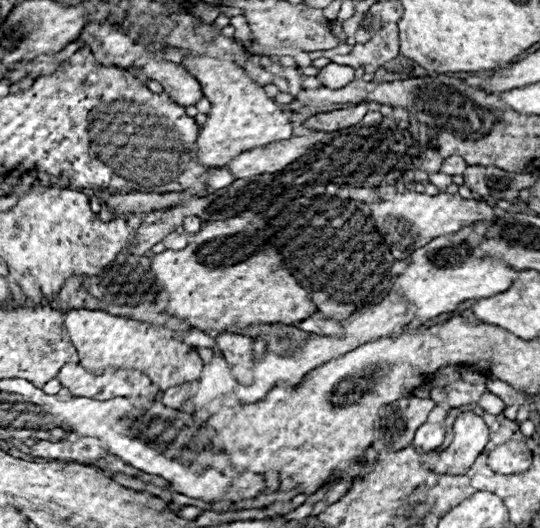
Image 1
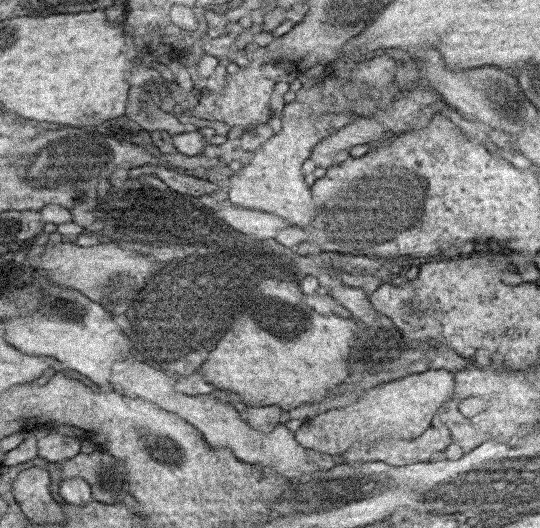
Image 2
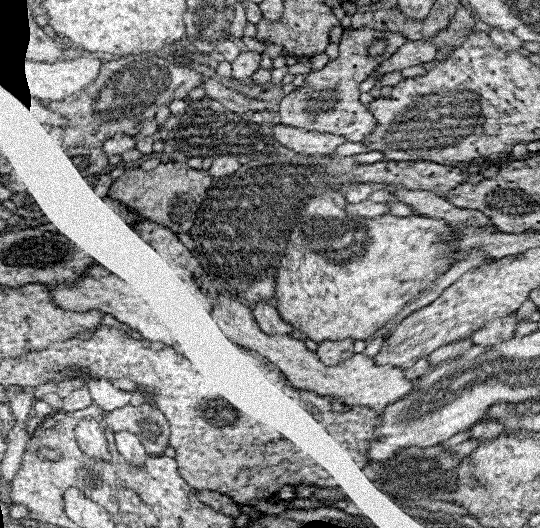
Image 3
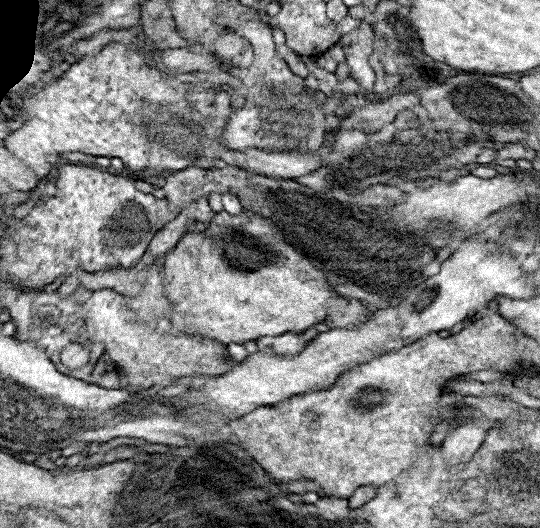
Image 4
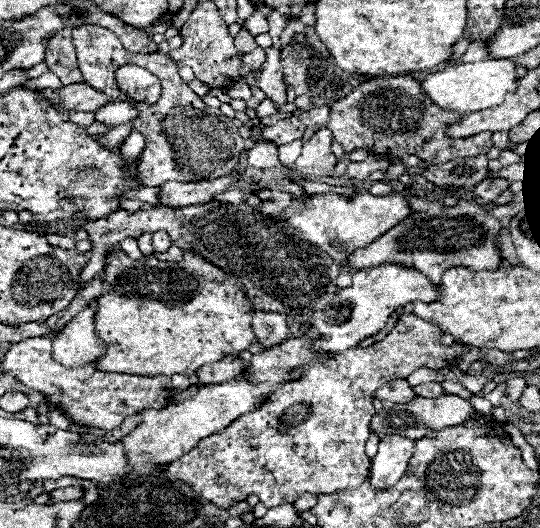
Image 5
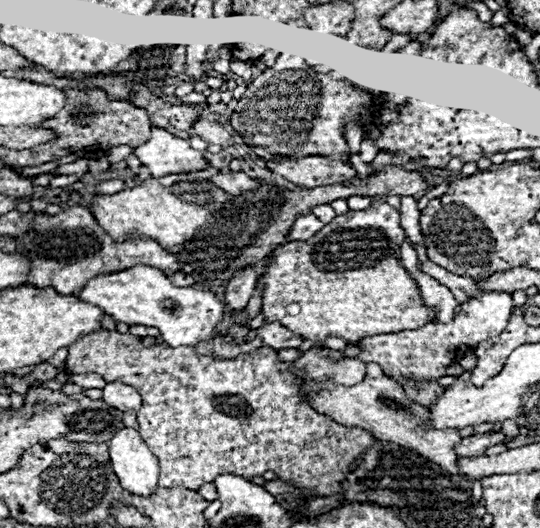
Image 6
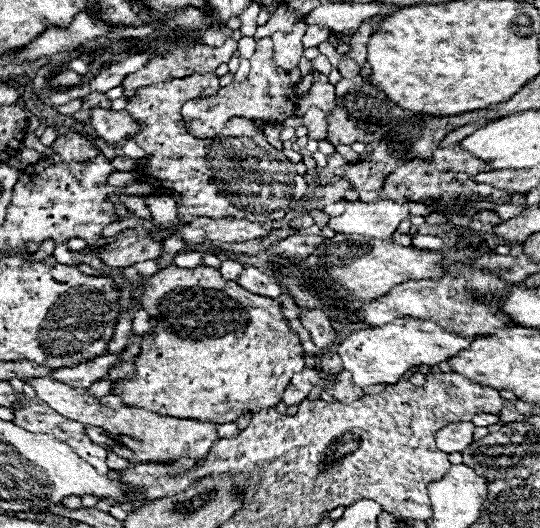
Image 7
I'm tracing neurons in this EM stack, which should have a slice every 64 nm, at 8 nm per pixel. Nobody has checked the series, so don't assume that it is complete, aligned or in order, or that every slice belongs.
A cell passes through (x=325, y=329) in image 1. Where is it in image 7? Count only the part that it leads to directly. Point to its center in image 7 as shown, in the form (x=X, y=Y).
(x=322, y=334)

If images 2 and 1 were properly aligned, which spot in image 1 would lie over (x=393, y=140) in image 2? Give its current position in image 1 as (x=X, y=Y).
(x=124, y=74)

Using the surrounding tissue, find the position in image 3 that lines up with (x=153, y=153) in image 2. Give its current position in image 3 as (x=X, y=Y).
(x=209, y=75)

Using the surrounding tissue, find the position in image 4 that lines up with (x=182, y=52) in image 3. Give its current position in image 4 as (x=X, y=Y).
(x=428, y=69)

